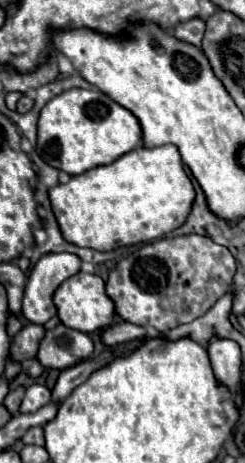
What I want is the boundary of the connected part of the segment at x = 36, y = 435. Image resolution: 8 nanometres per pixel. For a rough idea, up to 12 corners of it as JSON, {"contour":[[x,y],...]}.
{"contour":[[31,428],[21,438],[23,444],[45,446],[43,428]]}

